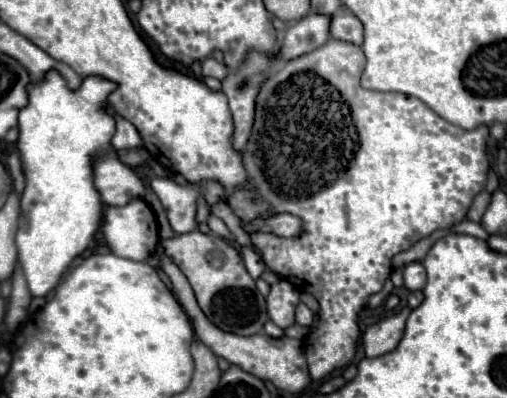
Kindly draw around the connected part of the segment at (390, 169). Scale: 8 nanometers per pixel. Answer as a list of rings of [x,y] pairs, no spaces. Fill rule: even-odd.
[[[331,40],[327,44],[323,44],[321,48],[303,54],[299,58],[287,60],[283,66],[279,66],[261,86],[261,92],[257,96],[257,114],[255,114],[255,124],[253,124],[253,132],[251,138],[245,146],[243,152],[243,162],[245,168],[251,176],[251,182],[255,186],[253,192],[249,190],[237,190],[227,204],[233,208],[233,212],[241,218],[241,220],[251,220],[269,212],[291,212],[299,218],[303,218],[303,234],[299,238],[279,238],[275,234],[251,234],[253,244],[261,250],[261,258],[265,260],[265,264],[277,272],[279,276],[283,276],[285,280],[289,280],[293,286],[297,286],[299,292],[309,292],[317,298],[319,306],[321,306],[321,318],[317,328],[311,332],[311,336],[305,339],[305,354],[307,354],[307,364],[309,364],[309,378],[311,380],[321,380],[327,374],[331,374],[333,370],[345,368],[351,358],[355,356],[355,344],[359,338],[359,326],[357,326],[357,314],[359,310],[367,304],[367,298],[371,294],[377,294],[385,280],[391,274],[391,258],[403,250],[407,250],[409,246],[413,246],[417,240],[427,238],[429,234],[433,234],[435,230],[441,228],[451,228],[453,224],[461,222],[467,216],[467,210],[473,202],[473,198],[485,188],[485,180],[487,180],[487,172],[489,172],[489,158],[487,158],[487,142],[485,138],[489,138],[489,126],[477,126],[475,130],[463,130],[447,120],[443,120],[439,114],[435,114],[425,102],[421,102],[415,96],[407,96],[401,92],[381,92],[381,90],[365,90],[359,84],[359,76],[363,72],[365,66],[365,58],[363,58],[363,50],[355,44],[349,42],[339,42],[339,40]]]

